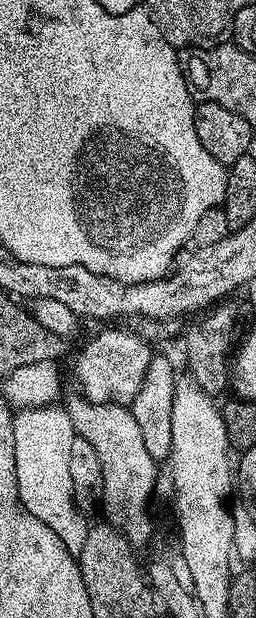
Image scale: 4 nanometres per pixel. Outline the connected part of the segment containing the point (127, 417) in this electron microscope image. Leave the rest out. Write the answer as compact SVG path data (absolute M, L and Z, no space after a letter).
M75 393L67 403L64 403L65 411L71 419L75 432L81 438L96 449L96 457L100 457L100 473L104 473L104 493L102 494L101 510L106 511L105 522L111 523L134 548L142 549L142 546L154 535L154 523L150 520L150 498L154 495L154 486L158 483L159 460L148 453L144 445L144 433L140 433L140 425L136 425L136 417L129 406L120 403L93 403L81 393Z

